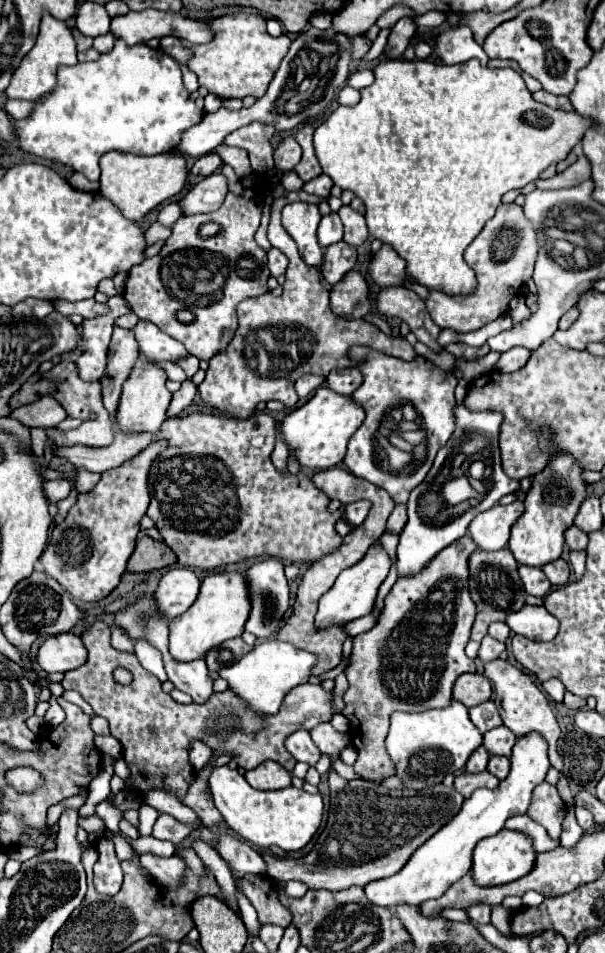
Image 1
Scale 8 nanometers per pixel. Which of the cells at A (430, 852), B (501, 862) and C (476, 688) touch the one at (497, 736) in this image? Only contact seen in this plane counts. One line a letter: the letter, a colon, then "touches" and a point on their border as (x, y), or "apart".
A: touches (512, 747)
B: apart
C: apart

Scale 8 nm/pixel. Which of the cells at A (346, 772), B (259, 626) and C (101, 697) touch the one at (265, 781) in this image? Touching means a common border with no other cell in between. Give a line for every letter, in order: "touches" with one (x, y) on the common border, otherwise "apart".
A: apart
B: apart
C: touches (273, 761)

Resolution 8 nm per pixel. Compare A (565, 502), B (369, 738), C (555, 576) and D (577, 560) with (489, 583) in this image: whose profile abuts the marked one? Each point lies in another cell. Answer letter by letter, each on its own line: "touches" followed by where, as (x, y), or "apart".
A: touches (513, 555)
B: touches (470, 593)
C: apart
D: apart

